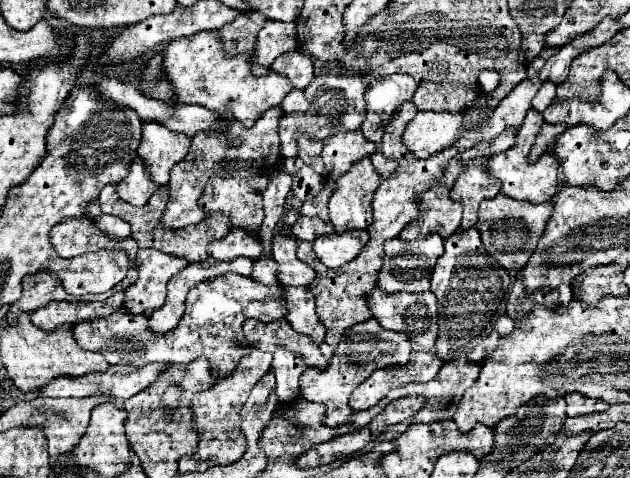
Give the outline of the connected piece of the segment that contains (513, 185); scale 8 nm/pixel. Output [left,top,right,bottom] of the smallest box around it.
[487,109,559,203]

